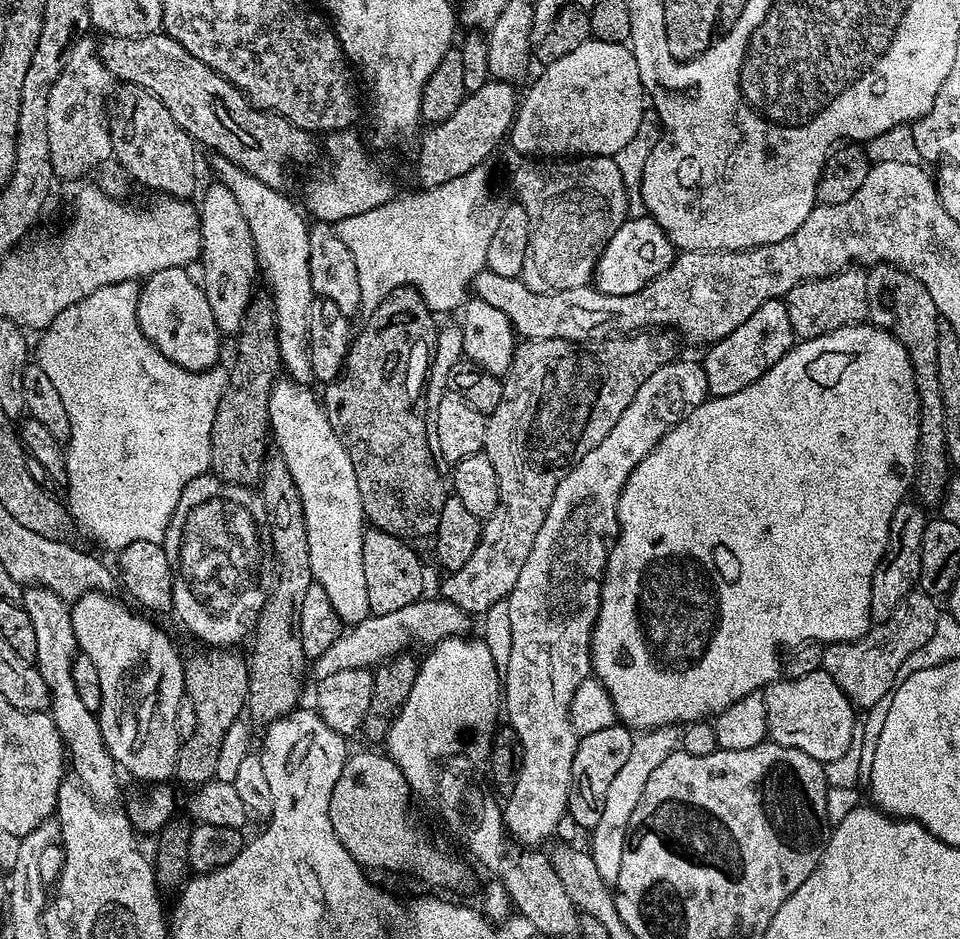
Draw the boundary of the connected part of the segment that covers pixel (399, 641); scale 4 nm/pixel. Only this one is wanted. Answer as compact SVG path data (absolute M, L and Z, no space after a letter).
M435 598L415 600L410 606L402 606L402 610L392 610L390 614L369 614L362 622L351 625L339 638L314 662L317 681L330 678L342 670L351 668L367 668L379 666L394 656L407 653L415 644L437 646L444 640L459 637L468 628L469 613L454 606L448 600Z

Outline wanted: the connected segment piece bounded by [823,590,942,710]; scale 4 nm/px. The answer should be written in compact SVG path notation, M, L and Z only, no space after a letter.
M919 590L909 592L890 614L890 618L873 623L861 640L850 644L830 644L824 648L823 671L838 682L838 686L848 695L853 705L860 710L868 710L883 695L889 694L897 687L895 674L910 654L920 646L926 646L934 634L934 626L941 616L941 609L936 609L937 601Z

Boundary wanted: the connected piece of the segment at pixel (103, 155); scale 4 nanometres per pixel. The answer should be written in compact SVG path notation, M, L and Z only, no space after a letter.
M81 38L73 46L66 70L60 75L50 94L48 141L52 170L57 177L80 176L103 160L113 159L113 135L109 121L104 121L104 95L114 85L114 78L106 70L106 66L102 66L97 41L88 39Z

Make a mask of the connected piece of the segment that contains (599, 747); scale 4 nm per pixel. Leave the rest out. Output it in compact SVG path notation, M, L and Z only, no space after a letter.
M617 722L606 726L606 730L594 730L594 734L586 734L577 739L574 766L570 774L570 794L566 816L581 830L590 830L598 826L610 782L614 779L614 774L622 770L626 758L630 758L633 735L633 729L625 728L623 724Z

